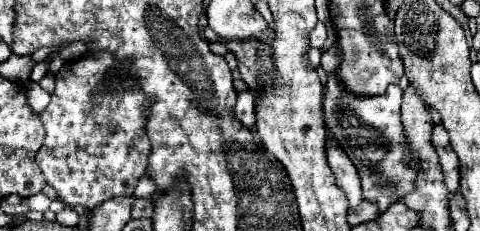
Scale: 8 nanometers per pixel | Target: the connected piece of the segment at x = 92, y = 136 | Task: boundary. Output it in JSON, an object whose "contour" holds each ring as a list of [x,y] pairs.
{"contour":[[[110,53],[96,57],[82,55],[70,63],[64,63],[56,75],[56,89],[50,105],[42,111],[42,123],[46,137],[36,153],[36,163],[46,179],[68,205],[82,205],[92,209],[112,197],[132,197],[136,183],[146,173],[150,141],[144,131],[146,99],[138,93],[128,93],[122,99],[110,95],[96,97],[96,105],[90,99],[94,87],[102,85],[102,79],[110,71],[120,71],[122,65],[114,65]]]}

